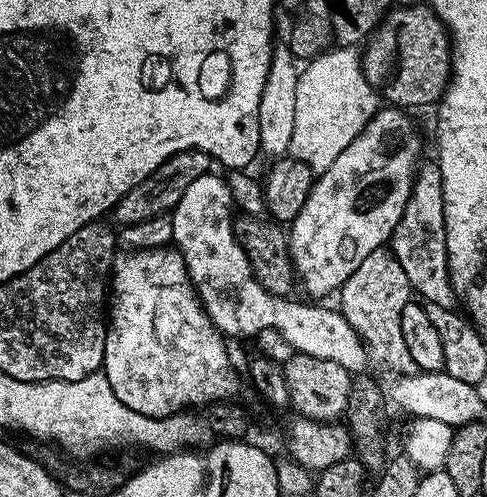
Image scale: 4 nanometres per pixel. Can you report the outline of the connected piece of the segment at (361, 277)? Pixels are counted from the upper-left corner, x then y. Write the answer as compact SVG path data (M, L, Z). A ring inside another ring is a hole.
M385 248L377 249L342 284L340 298L342 318L357 331L358 338L365 345L371 362L379 361L390 375L413 375L419 372L416 363L412 363L412 354L401 334L400 313L412 299L412 290L404 267Z

